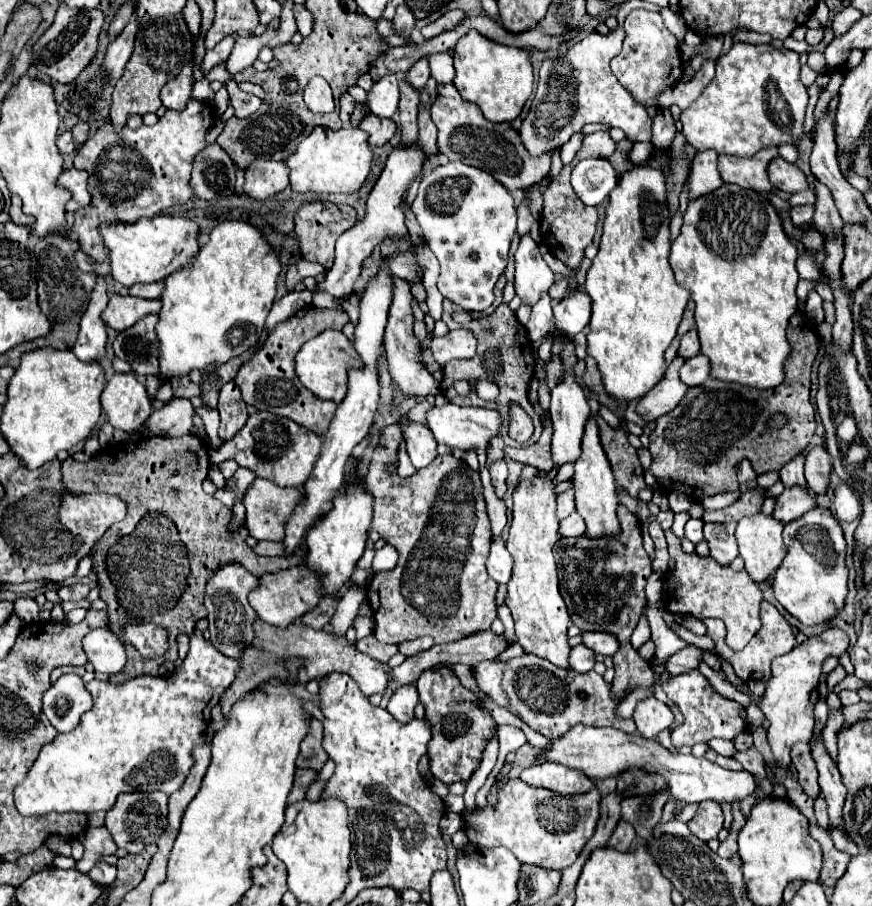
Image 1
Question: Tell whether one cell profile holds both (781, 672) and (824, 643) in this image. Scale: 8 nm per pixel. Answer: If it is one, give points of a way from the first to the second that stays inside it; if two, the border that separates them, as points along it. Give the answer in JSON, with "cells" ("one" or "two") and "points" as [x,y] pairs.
{"cells":"one","points":[[803,663]]}

